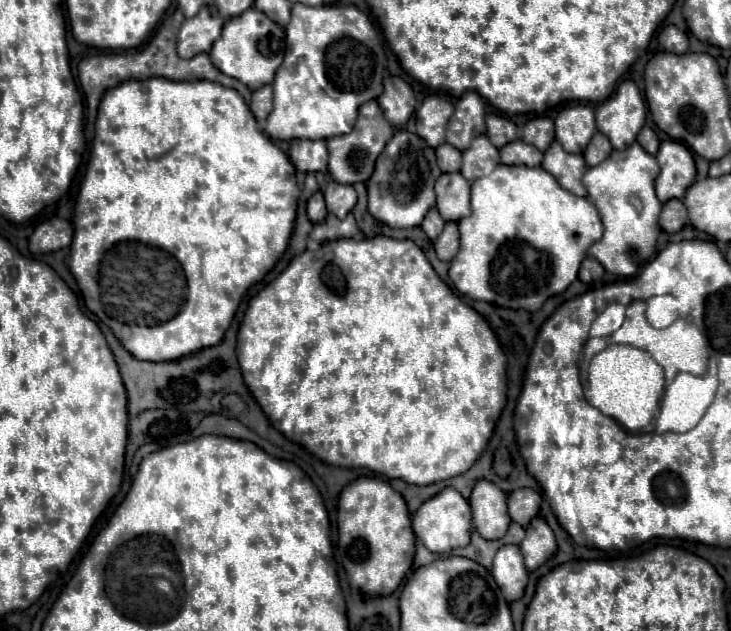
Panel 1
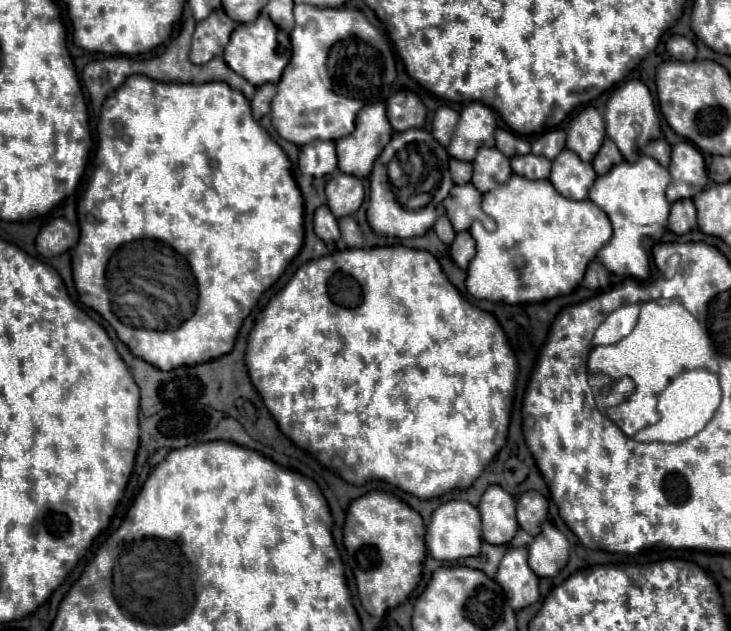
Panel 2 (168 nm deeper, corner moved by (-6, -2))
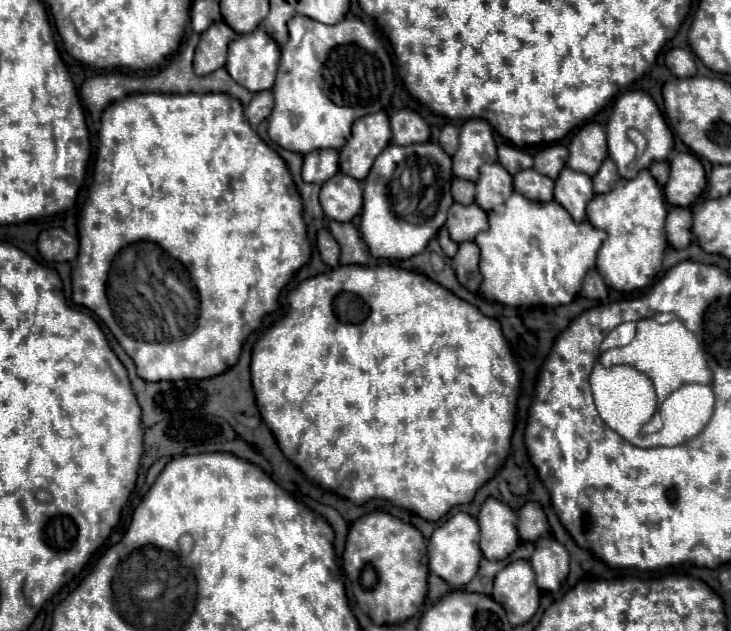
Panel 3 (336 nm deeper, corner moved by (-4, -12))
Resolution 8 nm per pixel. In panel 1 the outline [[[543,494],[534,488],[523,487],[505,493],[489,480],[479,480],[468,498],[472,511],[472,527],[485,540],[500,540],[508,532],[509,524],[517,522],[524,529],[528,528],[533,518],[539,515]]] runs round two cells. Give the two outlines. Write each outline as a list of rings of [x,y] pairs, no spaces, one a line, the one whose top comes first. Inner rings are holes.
[[[479,480],[468,498],[472,527],[485,540],[500,540],[512,520],[508,514],[508,493],[489,480]]]
[[[523,487],[508,493],[508,514],[513,522],[524,529],[528,528],[533,518],[539,515],[543,494],[534,488]]]

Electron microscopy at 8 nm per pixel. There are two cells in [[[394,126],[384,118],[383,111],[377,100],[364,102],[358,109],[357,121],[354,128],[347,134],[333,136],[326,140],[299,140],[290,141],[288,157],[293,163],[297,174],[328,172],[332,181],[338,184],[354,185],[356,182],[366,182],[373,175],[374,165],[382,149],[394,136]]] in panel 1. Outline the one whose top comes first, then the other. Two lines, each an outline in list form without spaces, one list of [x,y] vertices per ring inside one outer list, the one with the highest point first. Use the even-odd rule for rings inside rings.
[[[377,100],[364,102],[358,109],[357,121],[354,128],[347,134],[328,138],[328,174],[332,181],[338,184],[354,185],[356,182],[366,182],[373,175],[374,165],[382,149],[394,136],[394,126],[384,118],[383,111]]]
[[[299,140],[290,141],[288,150],[290,163],[293,163],[297,174],[328,171],[328,148],[326,140]]]

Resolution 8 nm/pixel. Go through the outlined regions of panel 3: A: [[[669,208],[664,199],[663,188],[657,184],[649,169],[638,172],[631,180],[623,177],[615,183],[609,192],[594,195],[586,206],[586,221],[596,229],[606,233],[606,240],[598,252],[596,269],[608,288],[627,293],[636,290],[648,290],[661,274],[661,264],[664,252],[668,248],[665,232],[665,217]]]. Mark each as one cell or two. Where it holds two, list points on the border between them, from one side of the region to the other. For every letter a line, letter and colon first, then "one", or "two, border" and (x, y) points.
A: one

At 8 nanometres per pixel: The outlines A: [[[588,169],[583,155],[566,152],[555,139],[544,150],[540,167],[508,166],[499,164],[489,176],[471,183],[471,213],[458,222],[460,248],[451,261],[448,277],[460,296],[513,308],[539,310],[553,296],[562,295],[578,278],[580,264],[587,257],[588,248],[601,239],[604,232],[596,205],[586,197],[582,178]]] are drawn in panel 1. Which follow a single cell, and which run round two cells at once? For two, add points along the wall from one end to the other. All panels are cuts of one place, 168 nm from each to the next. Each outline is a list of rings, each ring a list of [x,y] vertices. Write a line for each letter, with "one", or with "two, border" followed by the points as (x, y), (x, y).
A: two, border (540, 167), (542, 166), (548, 171), (562, 187), (575, 195), (585, 197)

